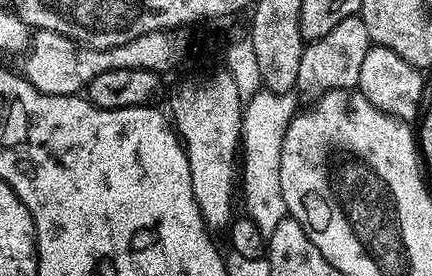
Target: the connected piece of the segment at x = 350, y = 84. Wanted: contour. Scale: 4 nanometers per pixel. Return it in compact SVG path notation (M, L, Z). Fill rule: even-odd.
M347 17L330 31L330 35L322 35L316 41L305 44L304 53L298 63L298 79L295 92L301 98L314 97L320 99L333 91L352 91L359 86L362 59L366 59L366 51L370 47L366 23L359 17Z

